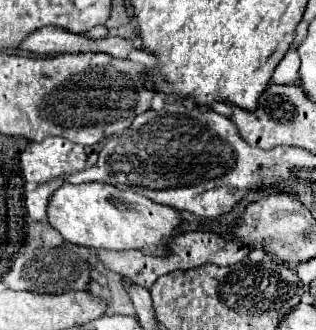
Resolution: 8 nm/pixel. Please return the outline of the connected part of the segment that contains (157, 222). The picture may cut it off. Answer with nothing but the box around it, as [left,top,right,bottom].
[48,182,182,256]

